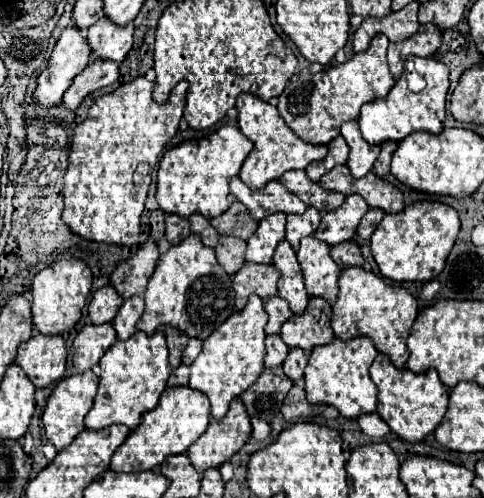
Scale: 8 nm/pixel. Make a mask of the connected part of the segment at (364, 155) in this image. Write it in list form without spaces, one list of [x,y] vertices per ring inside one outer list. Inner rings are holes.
[[[349,120],[341,126],[341,136],[347,140],[351,152],[349,152],[349,160],[347,166],[351,170],[351,174],[355,178],[363,178],[367,172],[371,172],[377,156],[379,156],[379,146],[369,144],[361,132],[359,132],[359,124],[357,120]]]

